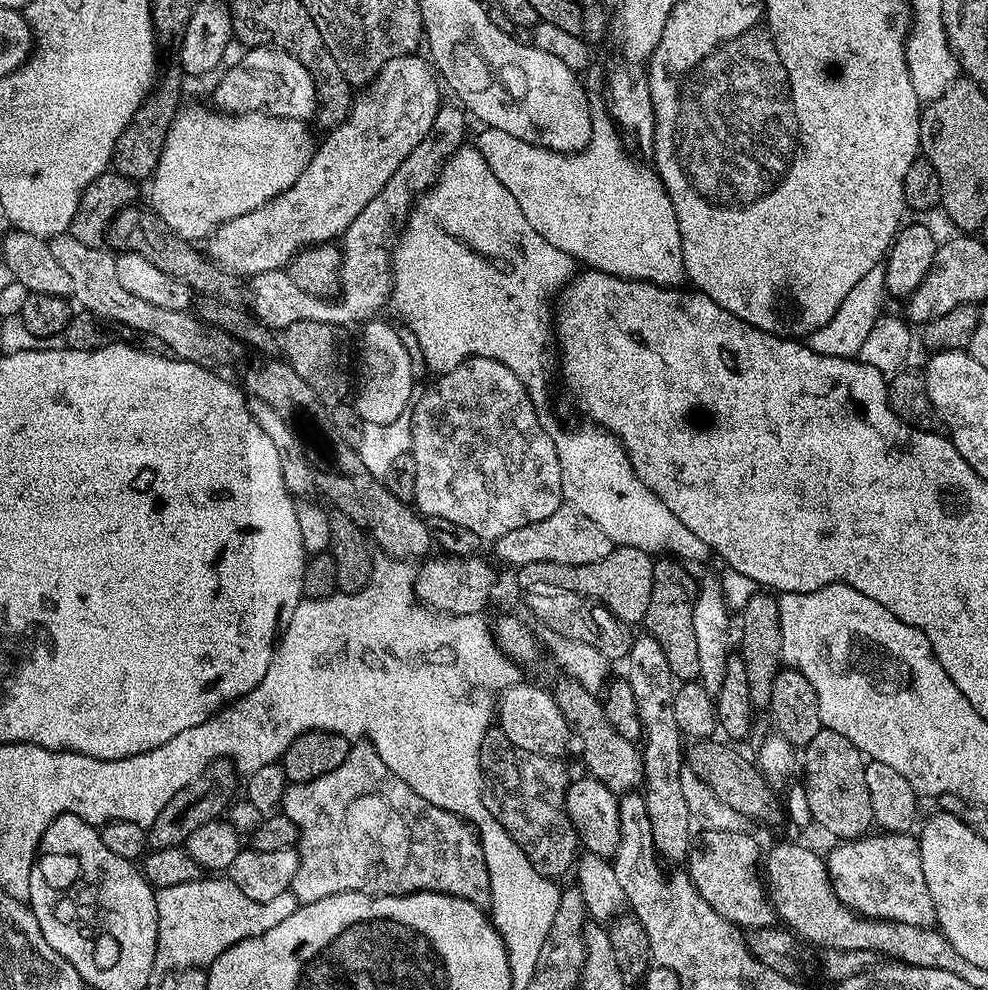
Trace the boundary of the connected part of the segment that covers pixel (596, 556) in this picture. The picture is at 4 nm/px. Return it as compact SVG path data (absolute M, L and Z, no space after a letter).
M567 506L554 510L542 522L530 522L526 526L518 526L518 530L510 530L510 534L502 534L494 542L496 556L504 564L519 566L526 562L562 562L563 564L589 564L606 558L614 545L606 534L586 514Z

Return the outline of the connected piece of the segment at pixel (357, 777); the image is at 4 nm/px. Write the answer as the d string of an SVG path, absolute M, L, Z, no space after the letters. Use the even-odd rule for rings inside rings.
M367 742L353 743L349 747L346 762L342 762L338 770L330 770L330 774L322 774L322 778L314 778L305 784L289 783L284 790L282 815L296 824L298 833L300 861L298 862L298 874L294 874L294 882L290 891L300 904L318 902L318 898L326 898L343 892L367 892L373 896L407 896L409 892L445 892L481 906L487 905L492 899L490 874L486 870L486 858L480 845L480 835L476 833L476 829L461 816L454 815L450 810L442 810L442 806L434 806L426 802L426 798L414 794L414 790L406 786L406 782L402 782L402 778L398 778L398 774L394 774L390 766L386 766L386 762L382 762L382 758Z

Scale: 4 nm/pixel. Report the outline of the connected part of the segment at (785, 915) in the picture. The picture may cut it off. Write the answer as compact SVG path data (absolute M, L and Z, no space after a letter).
M776 844L768 853L762 856L762 880L766 885L766 896L776 907L775 915L780 915L785 925L801 941L809 940L812 944L817 944L820 950L830 948L840 948L846 950L874 951L884 958L891 958L893 961L909 964L910 966L922 966L923 968L937 968L946 970L950 967L950 949L948 939L943 932L935 930L933 927L919 928L909 924L895 924L892 920L874 920L865 918L846 905L841 904L836 897L836 891L832 889L832 880L828 876L828 866L823 855L819 856L812 848L807 848L804 844Z

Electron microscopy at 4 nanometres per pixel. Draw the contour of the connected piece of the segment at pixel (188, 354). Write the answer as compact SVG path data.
M71 234L56 236L51 240L54 259L66 270L72 287L71 299L86 312L92 312L105 322L113 320L133 328L133 333L155 334L161 342L166 342L169 353L177 360L194 362L208 366L220 366L227 360L236 360L242 351L239 340L226 332L210 330L209 325L191 311L165 310L163 306L153 306L143 298L130 294L118 283L118 273L114 271L116 256L103 247L91 248L78 242Z

